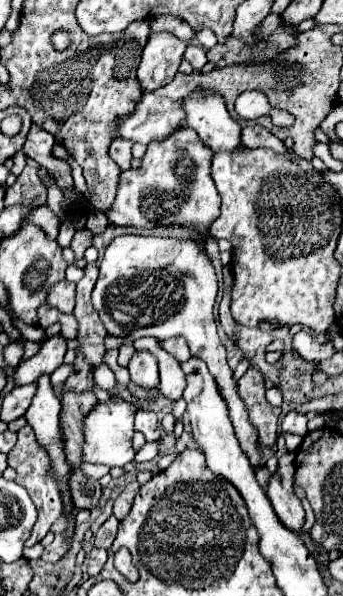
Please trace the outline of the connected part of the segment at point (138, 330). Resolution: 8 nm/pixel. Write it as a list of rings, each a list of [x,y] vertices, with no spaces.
[[[119,235],[105,249],[99,279],[93,289],[93,307],[97,309],[107,333],[113,337],[185,337],[193,357],[203,359],[215,377],[221,395],[227,401],[229,417],[241,449],[257,469],[261,467],[257,431],[251,427],[247,409],[235,391],[237,383],[231,377],[233,371],[225,359],[225,347],[217,335],[213,317],[215,295],[217,275],[205,247],[201,247],[199,241],[157,235]]]

